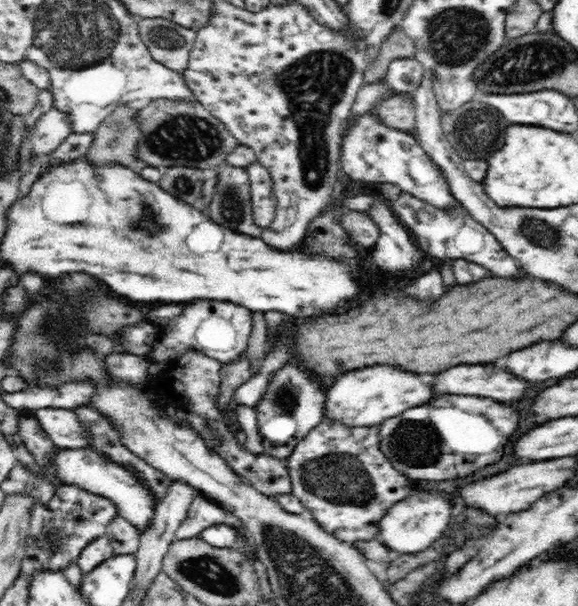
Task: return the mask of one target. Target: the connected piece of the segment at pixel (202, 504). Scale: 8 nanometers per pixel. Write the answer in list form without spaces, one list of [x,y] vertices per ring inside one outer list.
[[[199,494],[188,509],[186,519],[176,529],[174,539],[175,541],[182,541],[196,538],[200,536],[204,529],[208,529],[212,525],[219,523],[232,525],[238,521],[239,519],[234,514],[220,508],[217,504]]]

